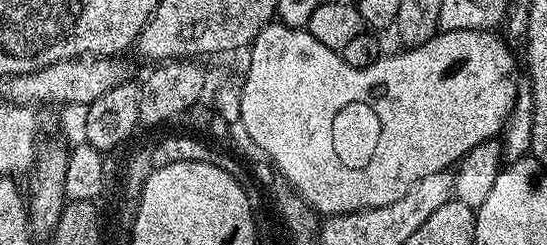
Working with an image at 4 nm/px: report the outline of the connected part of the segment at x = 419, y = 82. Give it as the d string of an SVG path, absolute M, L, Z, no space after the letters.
M279 21L267 23L250 44L250 50L247 52L248 72L240 83L238 123L244 126L244 131L252 138L253 145L272 158L272 163L280 170L281 177L292 186L289 188L299 195L317 216L349 215L355 211L369 211L375 207L394 205L394 201L406 197L406 193L416 183L430 177L430 173L449 170L460 162L467 151L474 149L474 145L478 145L483 139L497 138L503 132L504 123L516 100L518 78L516 79L516 55L508 48L509 40L503 34L500 36L495 35L496 33L492 29L440 31L422 45L400 49L397 55L381 54L380 59L374 61L374 65L366 69L354 69L354 65L346 65L339 51L331 51L326 49L326 45L322 45L322 41L314 41L307 29L287 27Z

